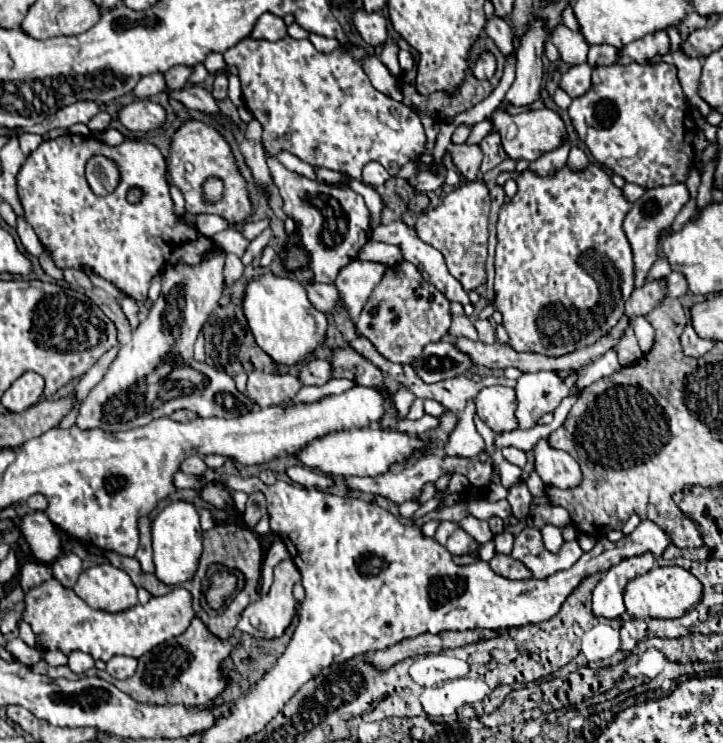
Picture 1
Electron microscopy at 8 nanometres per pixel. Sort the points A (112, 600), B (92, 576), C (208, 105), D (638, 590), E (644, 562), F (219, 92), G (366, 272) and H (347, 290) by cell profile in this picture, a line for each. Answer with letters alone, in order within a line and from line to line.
A B
C
D
E
F
G H

